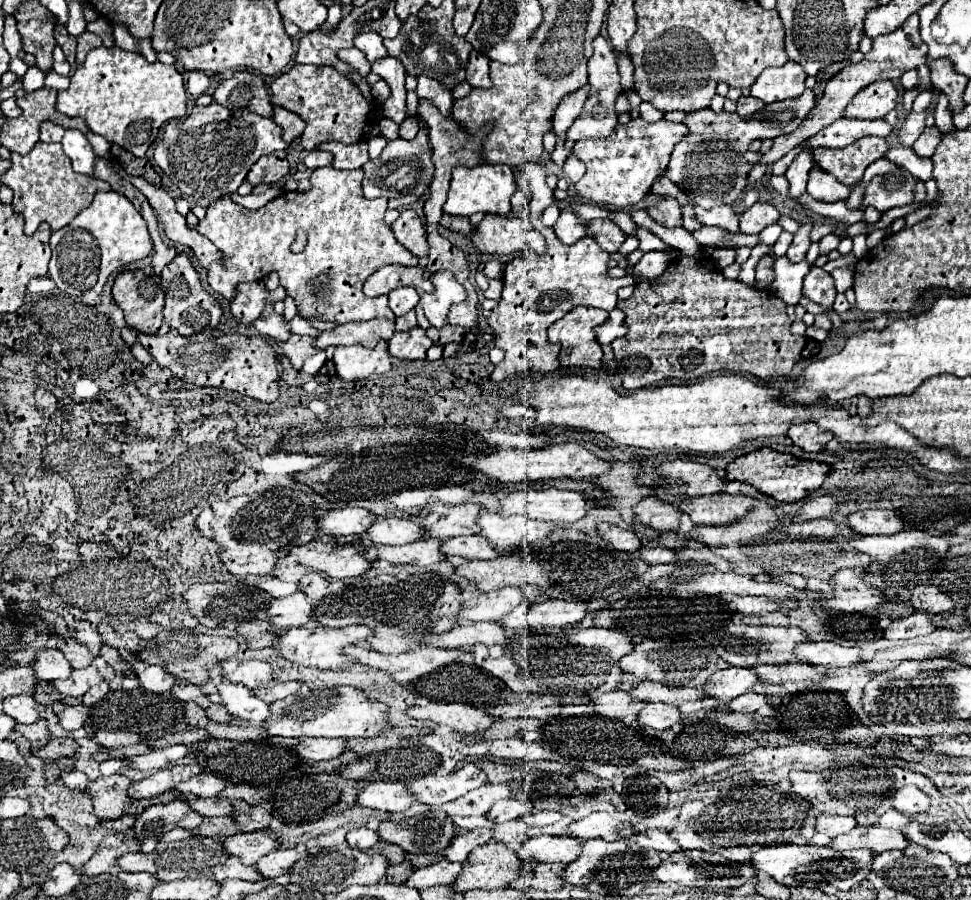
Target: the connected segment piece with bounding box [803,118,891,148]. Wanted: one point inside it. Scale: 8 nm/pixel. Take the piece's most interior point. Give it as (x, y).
(841, 133)

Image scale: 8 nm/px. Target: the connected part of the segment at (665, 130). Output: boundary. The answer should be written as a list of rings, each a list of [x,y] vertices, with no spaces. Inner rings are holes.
[[[635,118],[629,124],[619,126],[619,130],[607,138],[583,138],[575,142],[573,154],[587,166],[585,176],[575,184],[577,194],[591,204],[605,204],[611,208],[635,206],[651,190],[655,178],[663,176],[675,144],[687,134],[685,124],[669,120],[651,124],[643,118]]]

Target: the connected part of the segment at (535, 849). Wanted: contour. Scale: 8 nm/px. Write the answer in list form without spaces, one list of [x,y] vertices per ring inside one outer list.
[[[535,836],[529,838],[519,850],[519,858],[531,862],[559,862],[567,864],[579,856],[581,840],[571,836]]]

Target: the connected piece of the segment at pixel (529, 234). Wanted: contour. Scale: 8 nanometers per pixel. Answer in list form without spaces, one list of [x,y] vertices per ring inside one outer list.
[[[487,214],[477,232],[471,236],[473,244],[487,254],[515,254],[523,250],[533,250],[535,254],[547,252],[545,238],[533,228],[529,220],[523,218],[503,218],[497,214]]]

